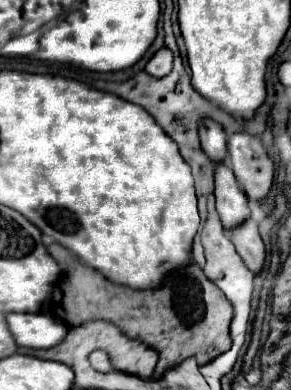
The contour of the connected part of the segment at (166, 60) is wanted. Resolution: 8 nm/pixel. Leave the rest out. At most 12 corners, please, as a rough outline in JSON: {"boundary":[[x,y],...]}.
{"boundary":[[162,48],[146,64],[146,72],[164,78],[172,72],[172,52]]}

